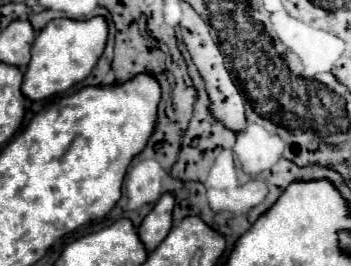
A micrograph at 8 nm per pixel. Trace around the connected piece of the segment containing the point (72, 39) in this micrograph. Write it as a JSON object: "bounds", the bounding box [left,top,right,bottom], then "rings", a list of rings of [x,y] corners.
{"bounds":[21,16,107,100],"rings":[[[97,16],[91,20],[69,20],[59,18],[51,20],[35,38],[31,48],[31,62],[23,76],[21,92],[27,100],[45,100],[53,94],[67,92],[81,80],[85,80],[93,66],[97,64],[99,56],[103,54],[107,42],[107,22],[105,18]]]}

